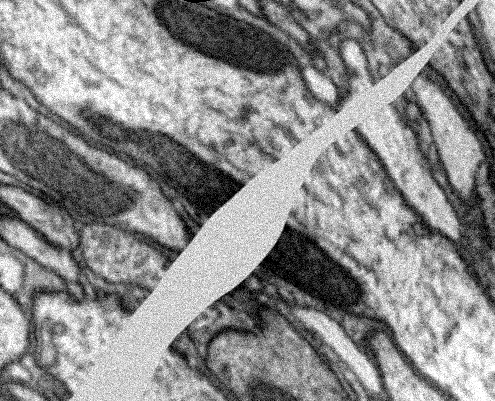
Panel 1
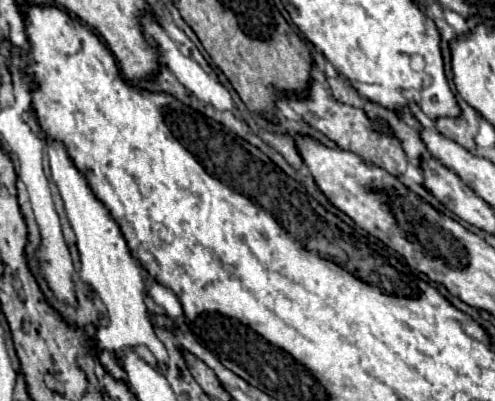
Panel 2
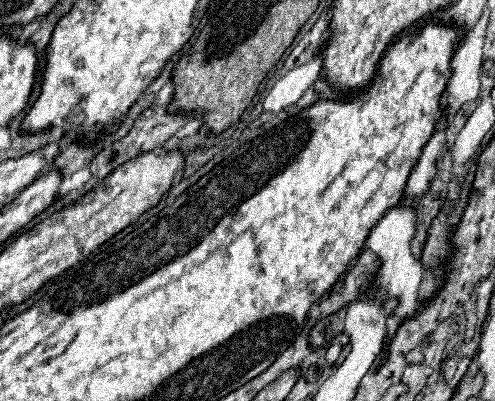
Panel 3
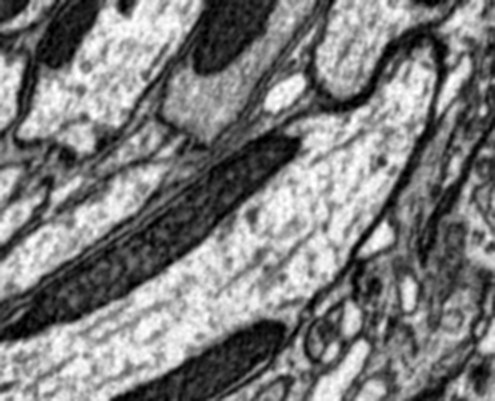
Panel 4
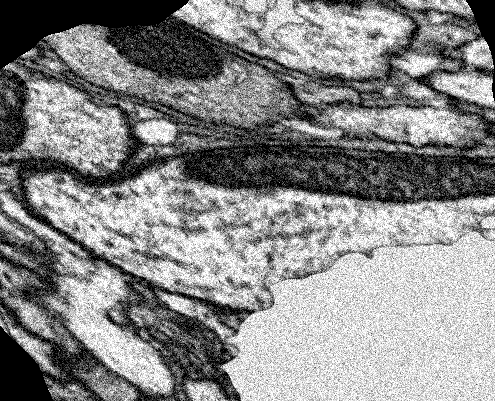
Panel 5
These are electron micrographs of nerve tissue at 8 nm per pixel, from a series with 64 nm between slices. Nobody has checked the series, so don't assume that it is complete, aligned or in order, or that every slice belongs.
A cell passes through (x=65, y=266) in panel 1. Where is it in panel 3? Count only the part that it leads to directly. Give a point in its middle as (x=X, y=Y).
(x=4, y=182)

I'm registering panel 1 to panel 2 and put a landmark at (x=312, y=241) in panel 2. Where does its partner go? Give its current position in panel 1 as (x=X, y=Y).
(x=156, y=138)

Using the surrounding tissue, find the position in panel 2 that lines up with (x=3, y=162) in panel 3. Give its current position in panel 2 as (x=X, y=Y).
(x=491, y=162)

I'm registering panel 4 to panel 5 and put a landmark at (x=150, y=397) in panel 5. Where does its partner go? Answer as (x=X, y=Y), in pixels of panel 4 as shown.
(x=453, y=312)

